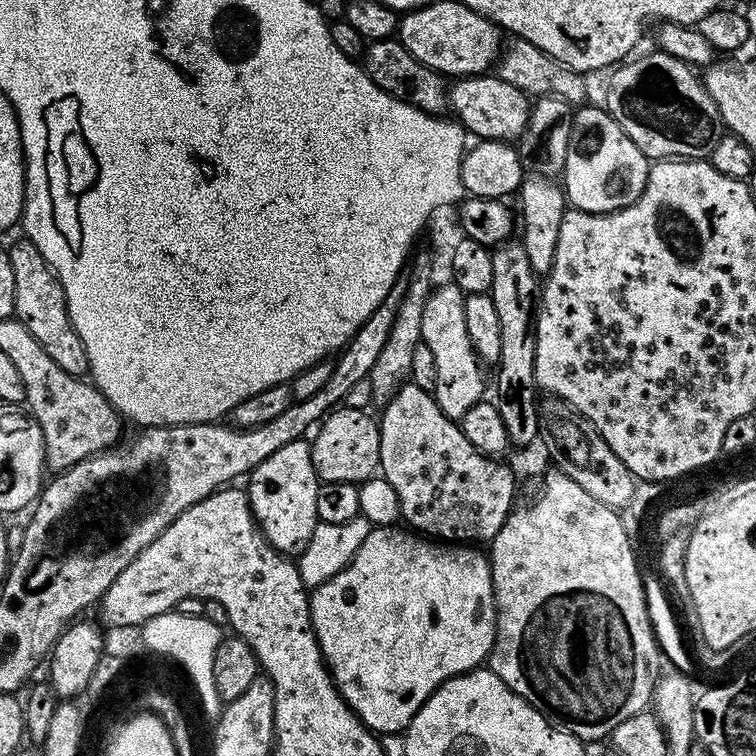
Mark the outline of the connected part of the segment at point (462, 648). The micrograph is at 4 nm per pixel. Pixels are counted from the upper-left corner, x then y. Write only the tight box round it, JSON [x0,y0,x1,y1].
[308,526,496,734]

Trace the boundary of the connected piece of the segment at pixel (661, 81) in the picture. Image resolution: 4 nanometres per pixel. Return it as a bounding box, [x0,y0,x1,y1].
[607,50,726,162]

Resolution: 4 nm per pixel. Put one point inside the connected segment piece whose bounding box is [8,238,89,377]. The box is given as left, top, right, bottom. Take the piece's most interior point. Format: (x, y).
(41, 305)

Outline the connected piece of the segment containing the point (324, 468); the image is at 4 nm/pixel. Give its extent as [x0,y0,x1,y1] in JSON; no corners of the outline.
[311,406,380,486]

